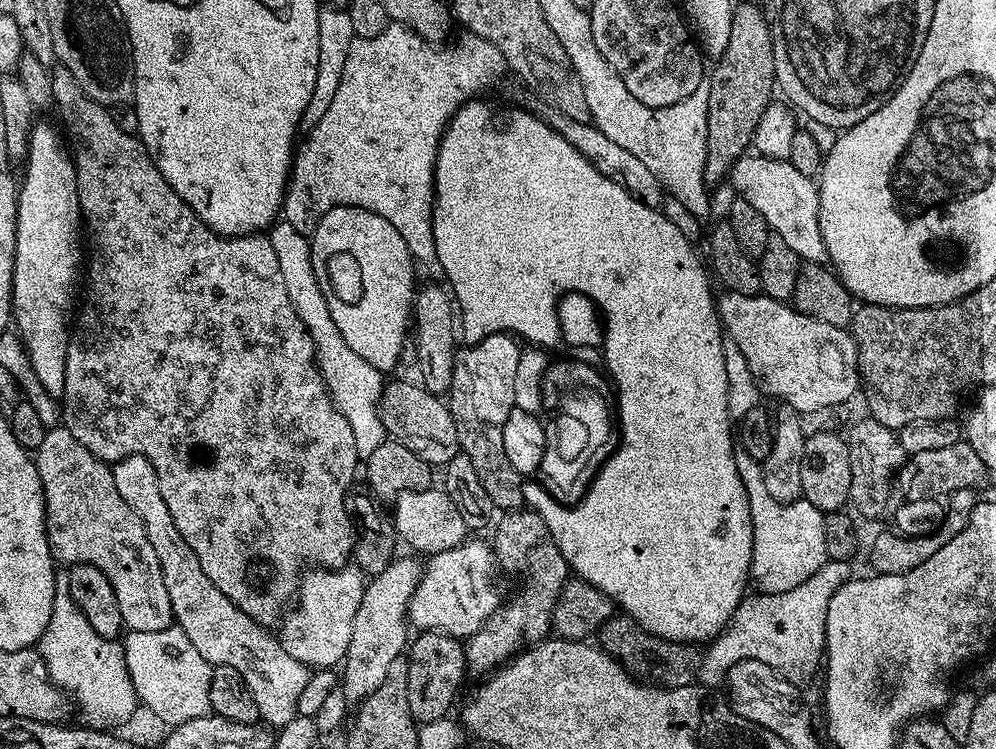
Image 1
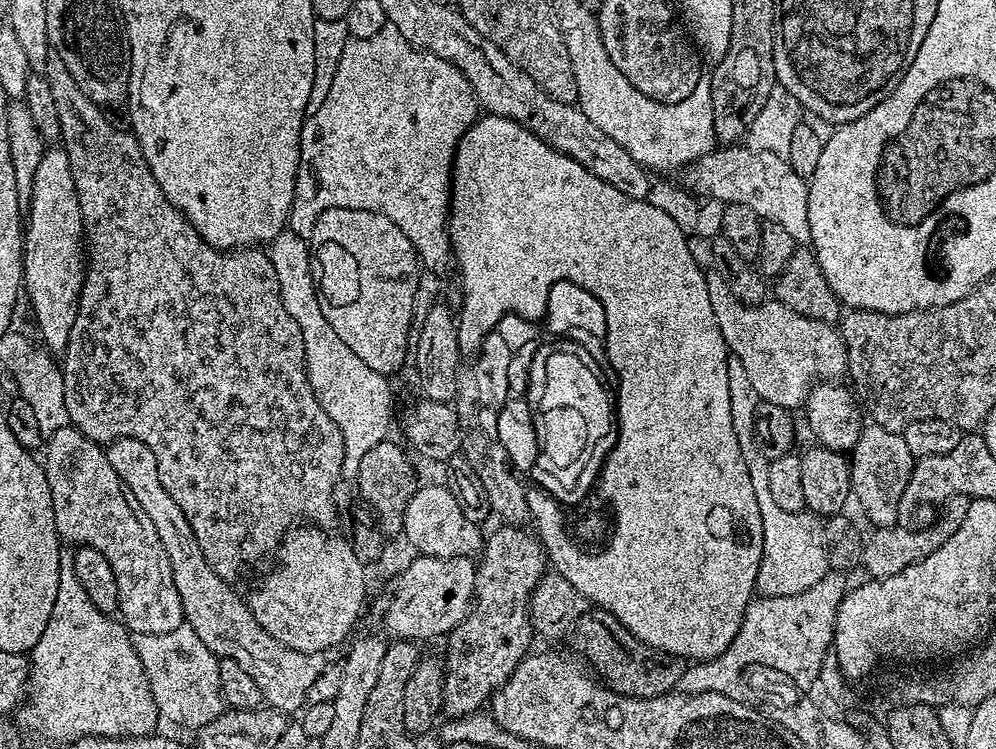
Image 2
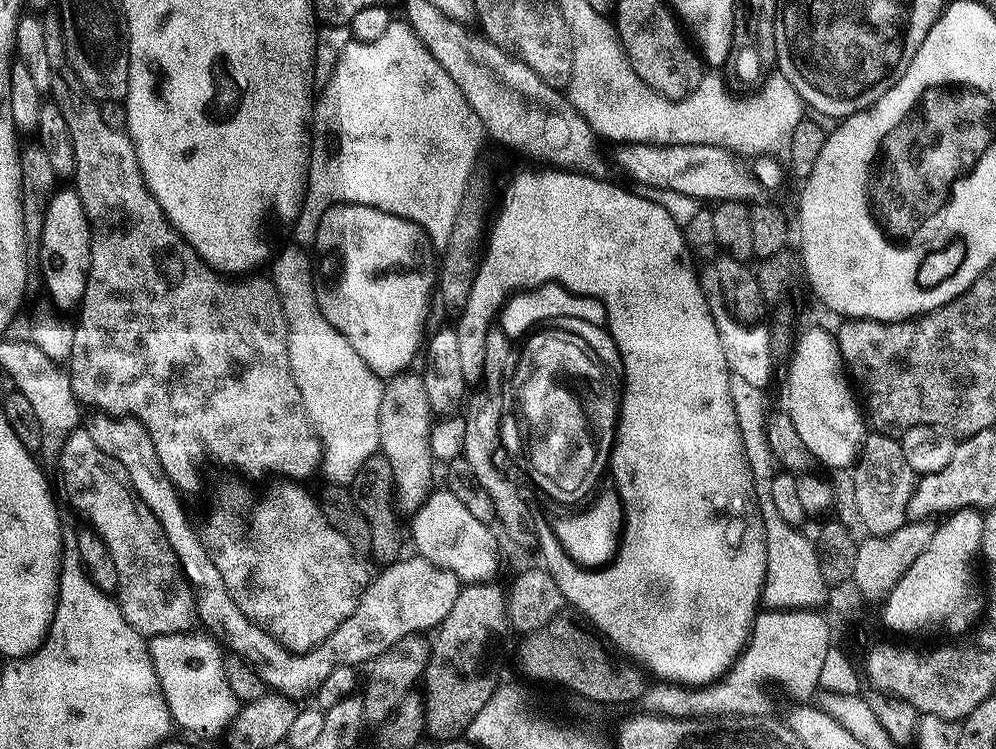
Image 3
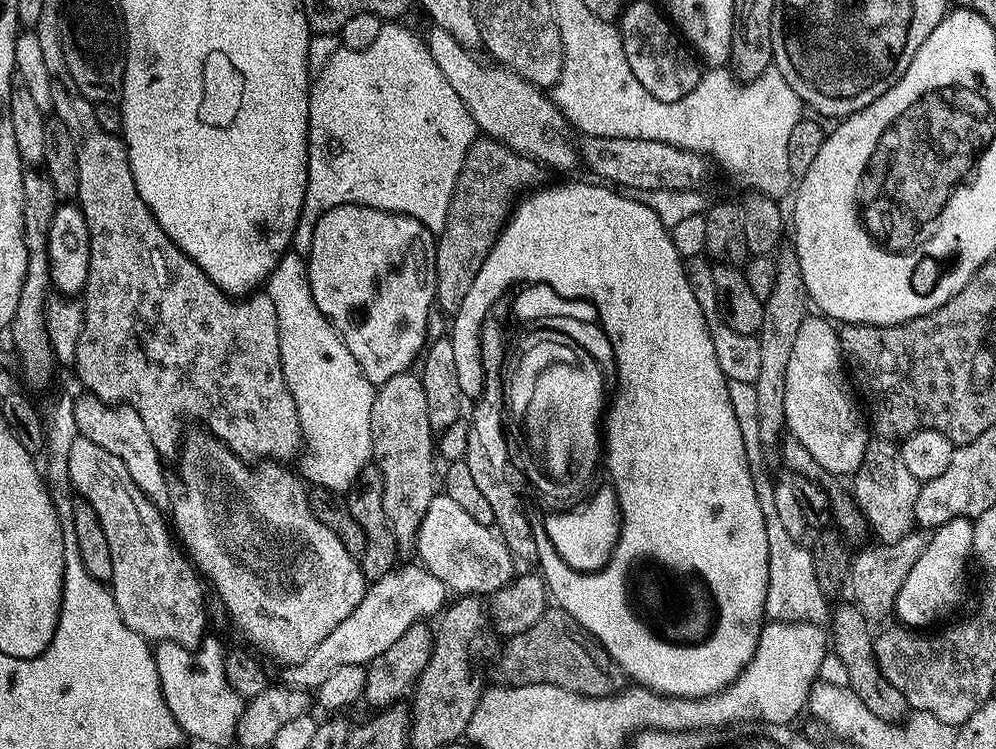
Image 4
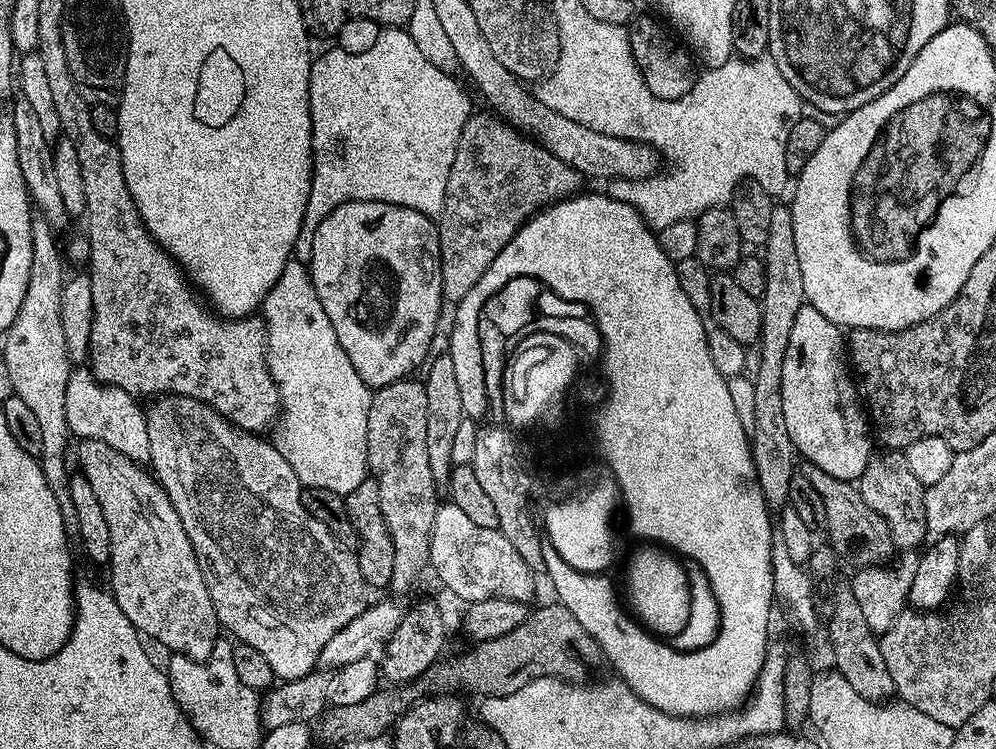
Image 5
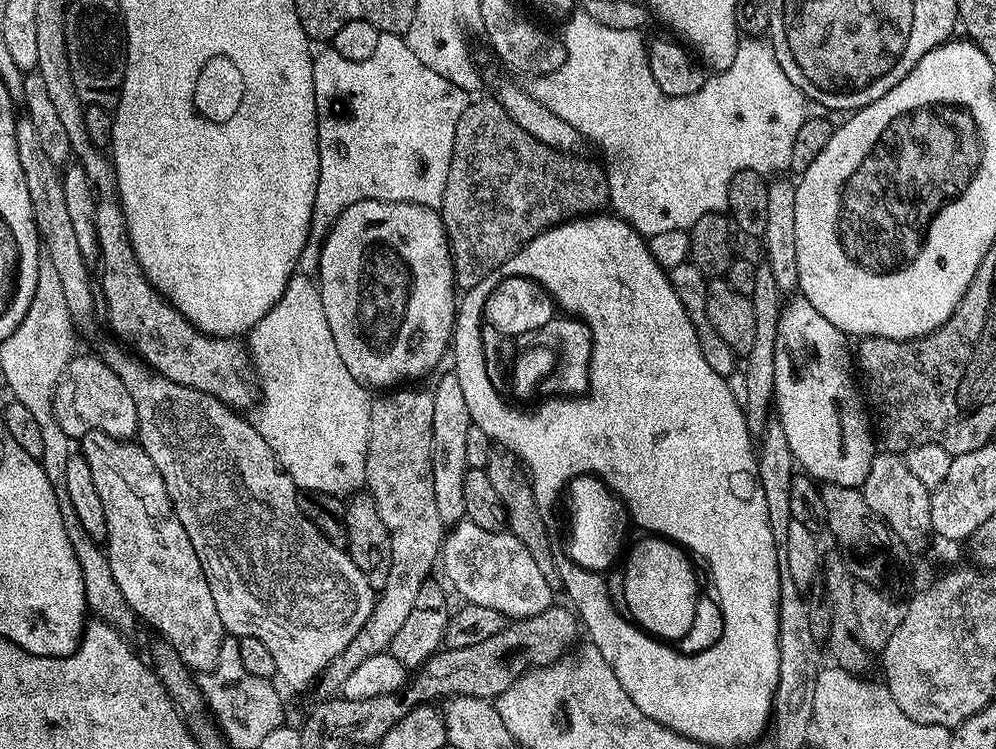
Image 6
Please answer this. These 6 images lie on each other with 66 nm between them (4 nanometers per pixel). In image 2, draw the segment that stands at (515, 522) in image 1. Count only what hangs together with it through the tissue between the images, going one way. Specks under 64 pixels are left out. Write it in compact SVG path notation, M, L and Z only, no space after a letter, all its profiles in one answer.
M500 526L491 537L485 539L482 557L476 569L476 595L474 603L463 622L446 637L448 649L444 652L442 667L444 682L442 685L442 712L445 717L459 718L481 711L496 692L514 674L514 670L533 651L534 629L530 615L532 594L536 584L546 571L544 545L531 531L520 526Z

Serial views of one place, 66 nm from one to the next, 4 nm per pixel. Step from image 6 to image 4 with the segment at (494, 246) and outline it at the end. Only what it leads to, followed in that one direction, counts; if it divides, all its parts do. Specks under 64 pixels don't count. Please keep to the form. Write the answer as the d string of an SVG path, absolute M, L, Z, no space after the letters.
M477 138L470 146L456 183L456 193L452 196L448 224L439 233L436 245L436 304L439 311L441 308L448 314L455 314L460 309L462 298L466 298L478 270L482 270L482 262L503 232L518 197L541 183L540 172L541 165L536 161L518 155L498 140Z

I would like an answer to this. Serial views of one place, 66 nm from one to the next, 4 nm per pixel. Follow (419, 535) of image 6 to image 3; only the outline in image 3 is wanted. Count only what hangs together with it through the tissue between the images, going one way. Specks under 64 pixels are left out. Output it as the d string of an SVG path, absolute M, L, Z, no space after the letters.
M403 372L391 377L383 392L379 411L379 440L381 455L387 457L394 470L397 499L401 505L408 504L417 509L432 490L432 451L429 430L432 411L426 393L425 380L419 373Z

